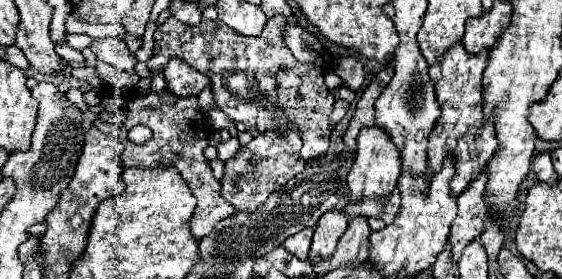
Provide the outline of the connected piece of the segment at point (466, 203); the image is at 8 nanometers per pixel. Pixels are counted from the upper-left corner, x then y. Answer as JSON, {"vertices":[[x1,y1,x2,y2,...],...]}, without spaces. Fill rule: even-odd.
{"vertices":[[487,169,481,171,477,179,469,183,469,187,459,195,457,217,451,225,453,243,453,259,459,259,461,251,483,233,483,223,489,213,489,203,485,203,485,183,487,183]]}

